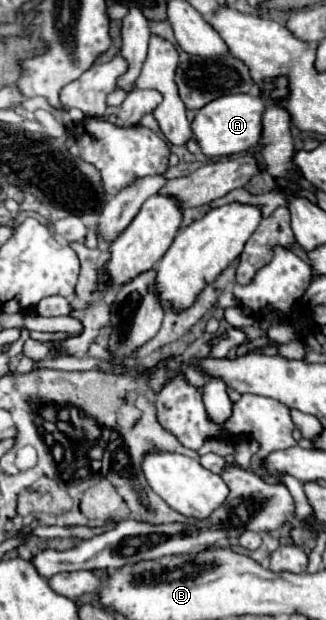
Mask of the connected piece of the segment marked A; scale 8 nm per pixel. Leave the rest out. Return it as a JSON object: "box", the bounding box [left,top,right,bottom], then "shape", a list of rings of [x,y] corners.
{"box":[191,93,265,157],"shape":[[[257,93],[223,95],[221,99],[207,103],[195,113],[191,131],[207,157],[227,157],[233,153],[243,153],[251,147],[261,145],[261,111],[265,111],[265,101]]]}

